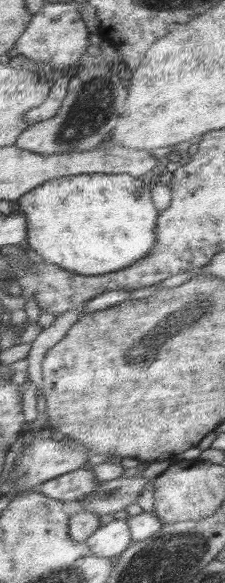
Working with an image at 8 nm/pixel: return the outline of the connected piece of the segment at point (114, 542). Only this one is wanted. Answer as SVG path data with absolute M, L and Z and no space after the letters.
M115 518L99 526L99 529L85 540L85 543L95 556L118 558L131 544L131 532L127 519Z

